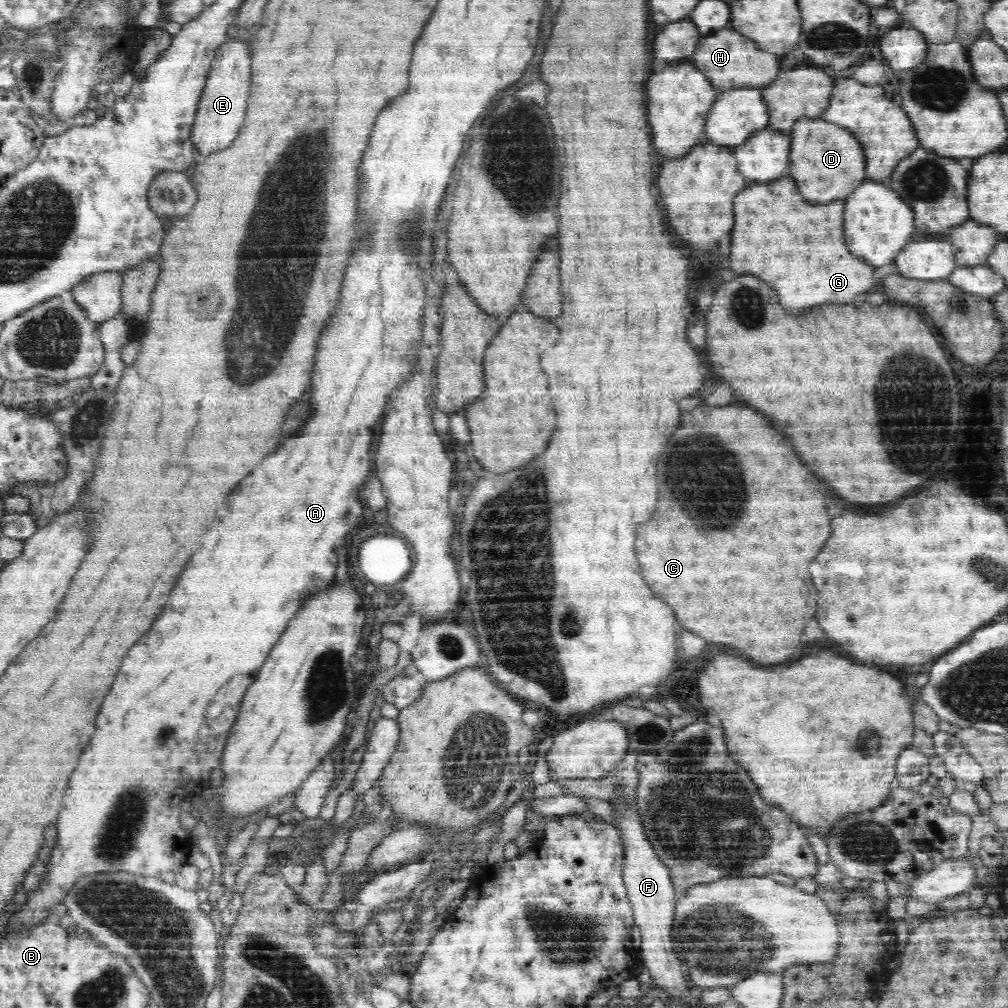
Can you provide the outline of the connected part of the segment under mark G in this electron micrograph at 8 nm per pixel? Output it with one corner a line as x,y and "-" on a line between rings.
780,178
776,182
766,182
766,184
754,184
742,192
738,192
736,200
734,200
734,214
736,214
736,224
732,228
732,248
730,248
730,264
732,264
732,270
736,274
754,274
758,278
762,278
764,282
768,282
776,292
778,292
778,298
780,298
780,304
788,310
792,310
790,314
800,314
804,308
810,308
810,306
818,306
818,304
852,304
852,300
870,290
876,280
874,280
874,268
868,266
866,262
862,262
860,258
852,256
850,250
846,248
846,240
844,240
844,232
842,232
842,216
844,216
844,200
834,200
830,204
808,204
804,202
804,198
800,196
800,192
796,190
796,184
792,182
792,178

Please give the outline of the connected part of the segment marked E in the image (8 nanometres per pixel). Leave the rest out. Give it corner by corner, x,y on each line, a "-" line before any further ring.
232,40
217,47
216,59
211,64
211,70
202,93
199,112
195,116
195,124
192,129
192,141
198,147
199,154
208,155
208,150
220,150
222,146
228,147
232,138
236,138
240,126
244,124
244,114
246,114
246,104
248,104
248,92
250,92
250,52
248,46

